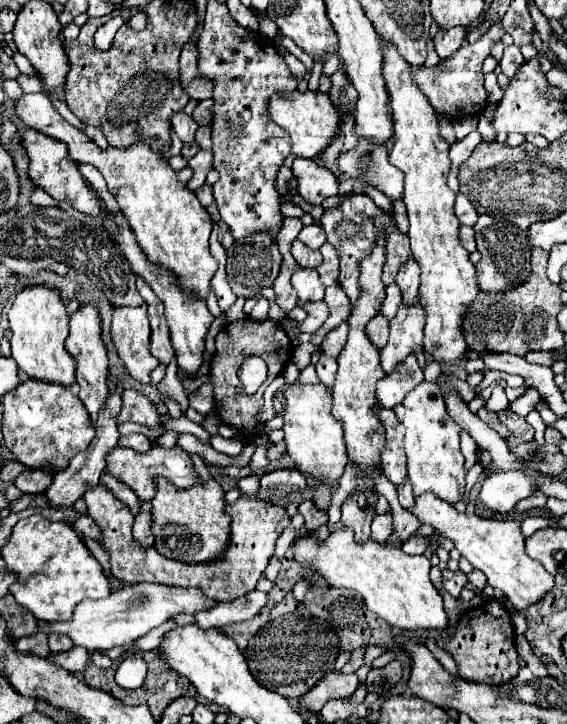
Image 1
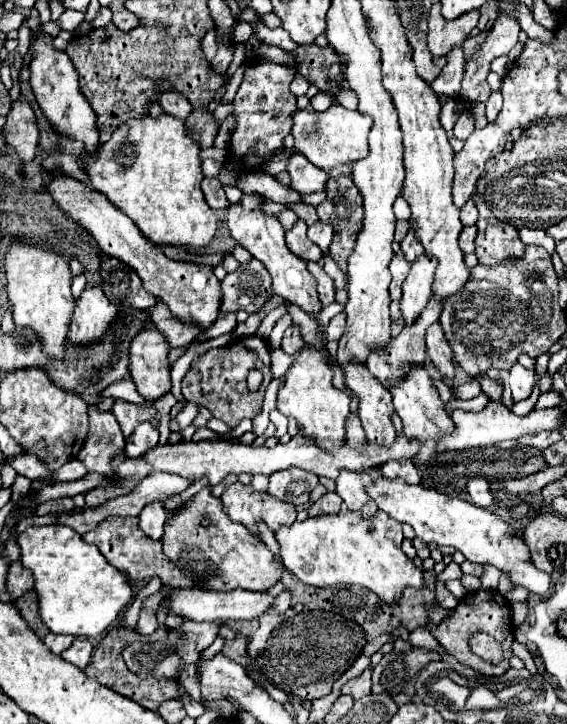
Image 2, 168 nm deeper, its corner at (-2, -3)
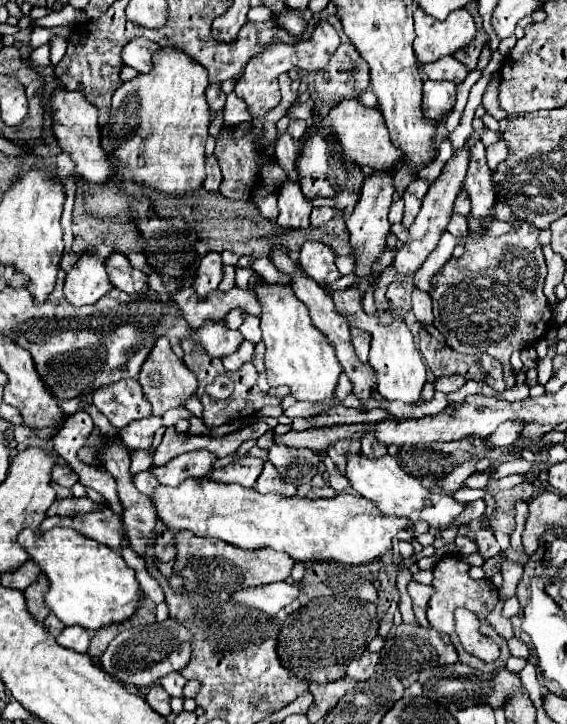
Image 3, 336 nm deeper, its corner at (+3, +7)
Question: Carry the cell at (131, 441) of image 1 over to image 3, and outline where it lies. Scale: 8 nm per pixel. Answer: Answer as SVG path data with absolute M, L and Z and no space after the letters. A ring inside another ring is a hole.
M146 417L146 419L134 421L134 423L126 425L126 427L122 427L120 429L120 439L132 451L150 449L152 441L154 441L154 433L160 427L162 427L162 419L160 417Z

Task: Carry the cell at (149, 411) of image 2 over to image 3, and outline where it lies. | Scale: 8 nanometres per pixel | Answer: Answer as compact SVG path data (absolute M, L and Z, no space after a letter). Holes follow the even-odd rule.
M122 379L114 385L96 389L92 403L110 419L116 429L122 429L132 421L150 417L150 403L144 399L142 387L136 379Z

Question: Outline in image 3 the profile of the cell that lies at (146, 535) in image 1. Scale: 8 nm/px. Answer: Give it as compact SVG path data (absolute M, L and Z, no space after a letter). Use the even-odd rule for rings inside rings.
M146 469L146 471L140 471L140 473L134 475L134 487L136 487L140 493L148 495L148 497L150 497L150 493L156 489L156 485L158 485L158 481L156 481L152 469Z

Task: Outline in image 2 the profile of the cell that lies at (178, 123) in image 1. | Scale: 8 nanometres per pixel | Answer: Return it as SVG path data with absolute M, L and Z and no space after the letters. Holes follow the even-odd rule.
M165 85L163 95L159 97L159 105L163 107L163 111L167 115L177 117L181 121L185 121L193 111L193 107L187 103L187 99L183 99L183 95L179 95L177 91L171 91L171 87L167 87L167 85Z

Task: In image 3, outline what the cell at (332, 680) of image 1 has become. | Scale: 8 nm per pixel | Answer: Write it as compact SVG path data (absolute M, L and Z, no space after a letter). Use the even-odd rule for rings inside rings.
M366 651L362 657L354 659L354 661L348 665L346 675L348 675L348 677L354 677L356 681L366 681L366 679L370 679L370 675L374 673L374 667L376 667L376 663L378 663L378 657L380 657L378 653Z

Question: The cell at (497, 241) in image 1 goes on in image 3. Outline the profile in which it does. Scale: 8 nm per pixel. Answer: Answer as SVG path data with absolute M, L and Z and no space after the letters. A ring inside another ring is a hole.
M476 141L470 147L470 161L464 179L464 189L470 195L474 217L490 219L490 209L496 201L496 189L492 181L492 171L486 165L486 151L482 141Z

